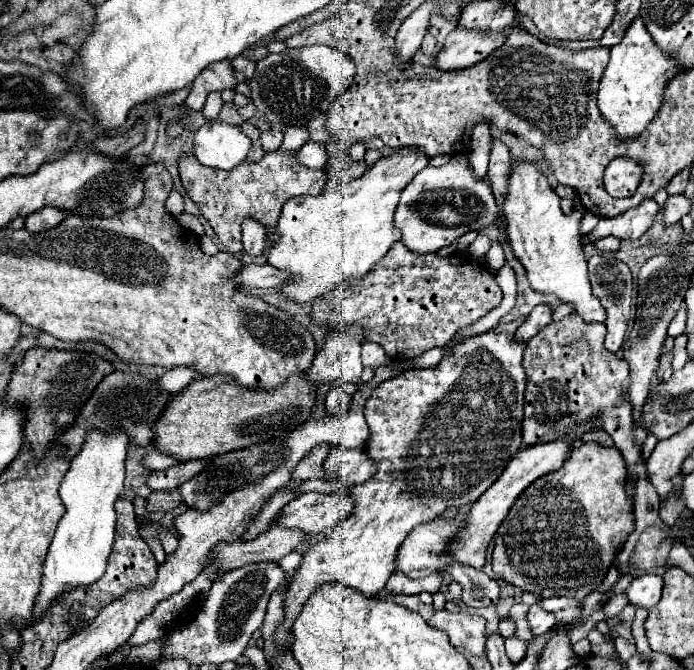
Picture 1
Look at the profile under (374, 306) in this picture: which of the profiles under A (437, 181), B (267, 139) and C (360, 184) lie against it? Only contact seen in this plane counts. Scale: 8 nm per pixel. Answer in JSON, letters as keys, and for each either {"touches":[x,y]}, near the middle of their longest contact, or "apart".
{"A":{"touches":[415,253]},"B":"apart","C":{"touches":[359,277]}}

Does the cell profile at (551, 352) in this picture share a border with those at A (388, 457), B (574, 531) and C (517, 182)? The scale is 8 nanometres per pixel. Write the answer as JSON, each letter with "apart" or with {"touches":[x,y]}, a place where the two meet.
{"A":{"touches":[523,394]},"B":{"touches":[633,515]},"C":{"touches":[585,320]}}

